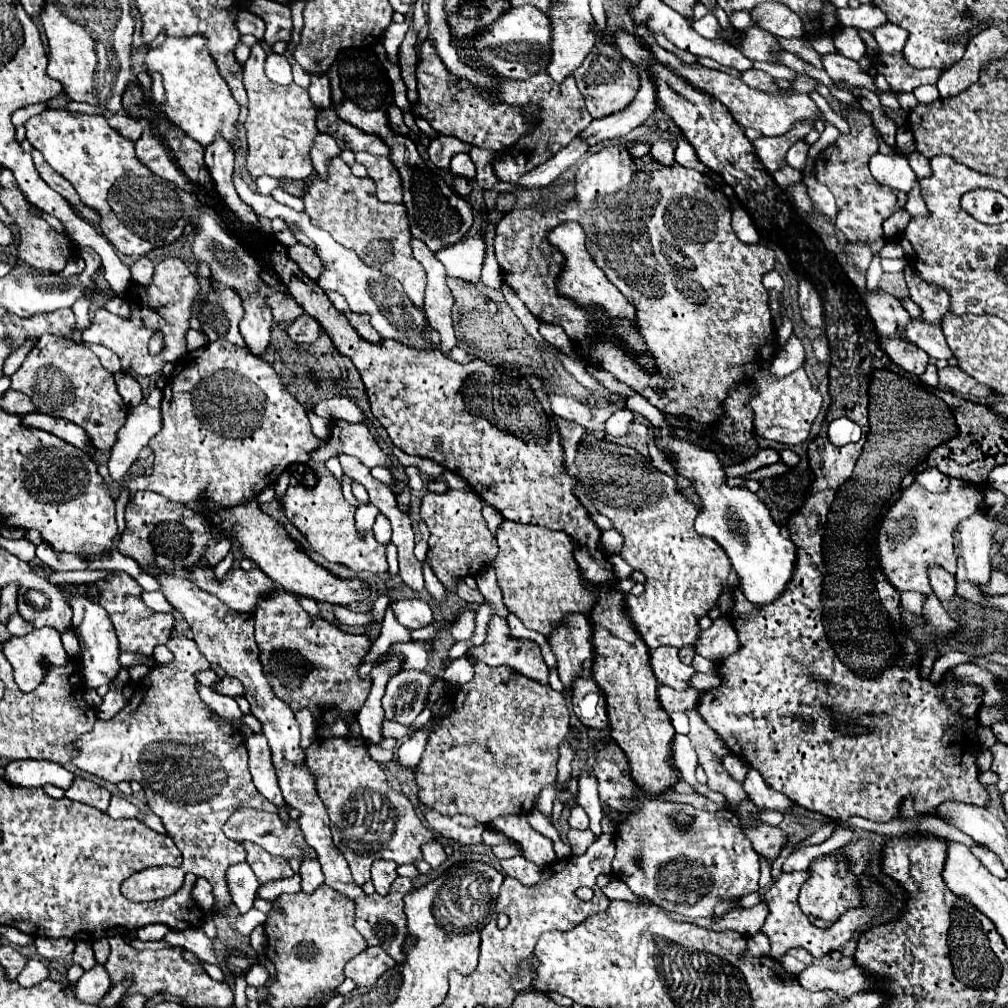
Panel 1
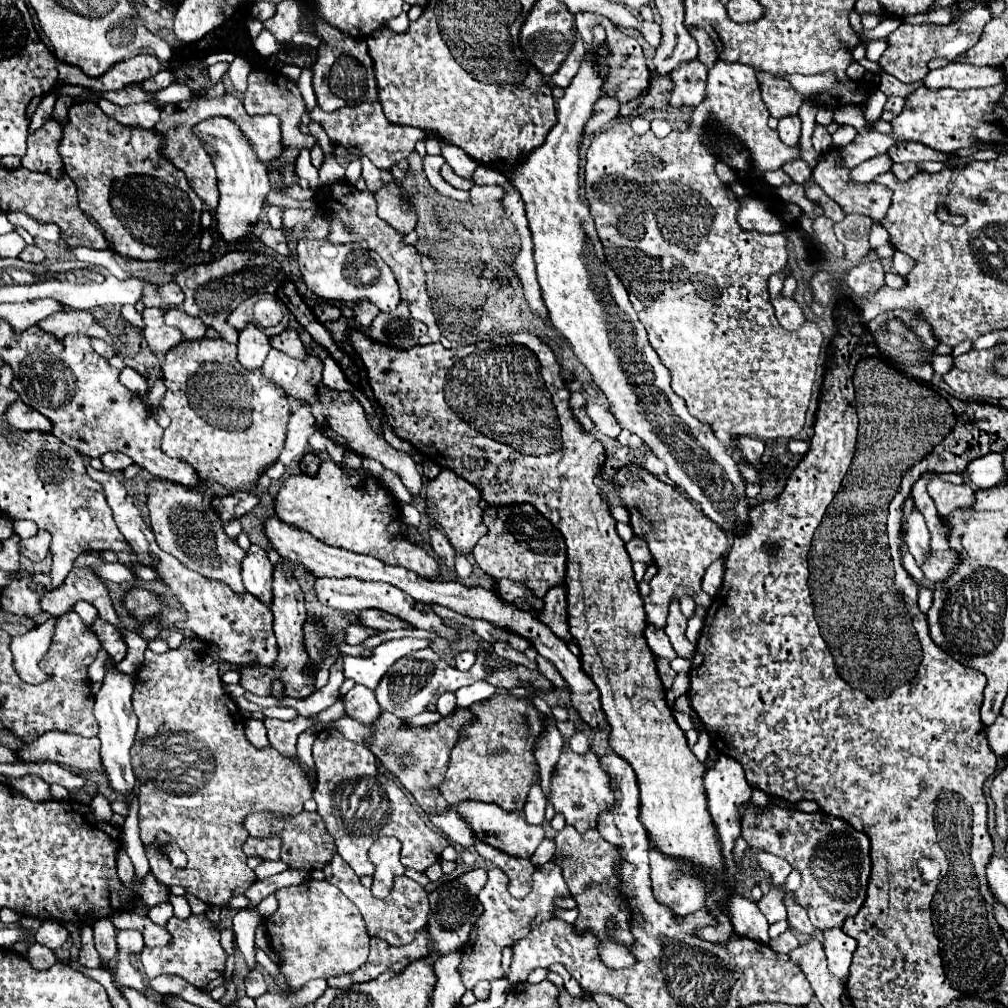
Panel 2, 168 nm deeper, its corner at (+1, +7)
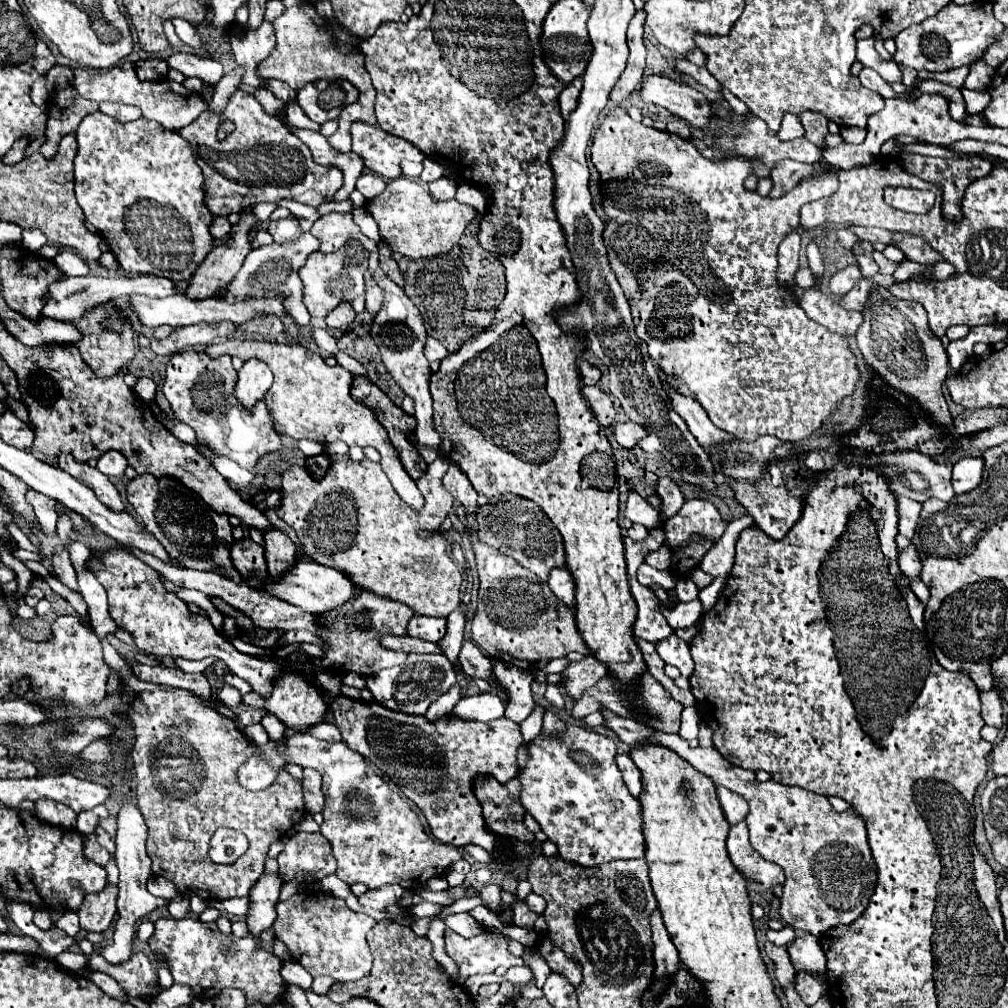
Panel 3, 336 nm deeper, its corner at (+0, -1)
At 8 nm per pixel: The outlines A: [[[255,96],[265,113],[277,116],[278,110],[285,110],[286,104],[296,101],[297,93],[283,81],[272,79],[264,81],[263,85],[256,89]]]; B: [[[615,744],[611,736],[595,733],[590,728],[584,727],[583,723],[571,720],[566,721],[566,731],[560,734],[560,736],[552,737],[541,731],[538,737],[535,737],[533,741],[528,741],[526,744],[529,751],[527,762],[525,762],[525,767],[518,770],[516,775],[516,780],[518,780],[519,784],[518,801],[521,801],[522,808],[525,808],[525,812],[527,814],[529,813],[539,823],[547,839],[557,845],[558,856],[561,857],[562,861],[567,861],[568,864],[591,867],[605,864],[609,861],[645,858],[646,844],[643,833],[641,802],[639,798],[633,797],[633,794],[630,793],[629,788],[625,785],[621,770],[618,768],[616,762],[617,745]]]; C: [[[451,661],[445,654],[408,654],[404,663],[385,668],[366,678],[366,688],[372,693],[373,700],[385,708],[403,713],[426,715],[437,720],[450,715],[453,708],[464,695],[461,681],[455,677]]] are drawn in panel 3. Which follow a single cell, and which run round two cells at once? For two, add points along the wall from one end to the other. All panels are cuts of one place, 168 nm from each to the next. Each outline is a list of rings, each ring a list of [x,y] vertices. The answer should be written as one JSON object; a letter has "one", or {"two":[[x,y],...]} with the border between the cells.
{"A":{"two":[[263,84],[275,97],[285,104]]},"B":"one","C":{"two":[[457,679],[426,709],[426,714]]}}

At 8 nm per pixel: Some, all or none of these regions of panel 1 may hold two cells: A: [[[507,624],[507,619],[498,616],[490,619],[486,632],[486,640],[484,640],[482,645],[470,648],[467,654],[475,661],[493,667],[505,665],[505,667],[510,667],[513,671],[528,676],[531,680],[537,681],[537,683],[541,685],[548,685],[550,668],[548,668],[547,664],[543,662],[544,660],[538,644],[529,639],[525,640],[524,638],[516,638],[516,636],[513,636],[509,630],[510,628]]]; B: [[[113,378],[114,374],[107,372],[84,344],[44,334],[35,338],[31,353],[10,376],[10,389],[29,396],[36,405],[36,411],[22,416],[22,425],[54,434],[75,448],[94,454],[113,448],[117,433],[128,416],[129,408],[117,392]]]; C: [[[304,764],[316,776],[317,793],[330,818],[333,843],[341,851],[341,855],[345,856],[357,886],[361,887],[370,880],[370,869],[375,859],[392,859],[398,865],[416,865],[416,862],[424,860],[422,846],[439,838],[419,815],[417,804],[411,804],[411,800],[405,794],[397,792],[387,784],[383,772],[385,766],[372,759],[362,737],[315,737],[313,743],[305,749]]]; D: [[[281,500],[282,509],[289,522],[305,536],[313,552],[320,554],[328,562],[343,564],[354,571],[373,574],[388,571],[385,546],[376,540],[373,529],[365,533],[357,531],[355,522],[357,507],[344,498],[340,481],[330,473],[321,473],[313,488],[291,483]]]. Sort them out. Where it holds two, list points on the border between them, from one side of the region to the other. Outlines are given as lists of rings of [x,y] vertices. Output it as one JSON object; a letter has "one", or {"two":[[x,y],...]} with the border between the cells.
{"A":"one","B":{"two":[[35,411],[53,414],[75,423],[88,436],[89,443],[95,451]]},"C":"one","D":"one"}

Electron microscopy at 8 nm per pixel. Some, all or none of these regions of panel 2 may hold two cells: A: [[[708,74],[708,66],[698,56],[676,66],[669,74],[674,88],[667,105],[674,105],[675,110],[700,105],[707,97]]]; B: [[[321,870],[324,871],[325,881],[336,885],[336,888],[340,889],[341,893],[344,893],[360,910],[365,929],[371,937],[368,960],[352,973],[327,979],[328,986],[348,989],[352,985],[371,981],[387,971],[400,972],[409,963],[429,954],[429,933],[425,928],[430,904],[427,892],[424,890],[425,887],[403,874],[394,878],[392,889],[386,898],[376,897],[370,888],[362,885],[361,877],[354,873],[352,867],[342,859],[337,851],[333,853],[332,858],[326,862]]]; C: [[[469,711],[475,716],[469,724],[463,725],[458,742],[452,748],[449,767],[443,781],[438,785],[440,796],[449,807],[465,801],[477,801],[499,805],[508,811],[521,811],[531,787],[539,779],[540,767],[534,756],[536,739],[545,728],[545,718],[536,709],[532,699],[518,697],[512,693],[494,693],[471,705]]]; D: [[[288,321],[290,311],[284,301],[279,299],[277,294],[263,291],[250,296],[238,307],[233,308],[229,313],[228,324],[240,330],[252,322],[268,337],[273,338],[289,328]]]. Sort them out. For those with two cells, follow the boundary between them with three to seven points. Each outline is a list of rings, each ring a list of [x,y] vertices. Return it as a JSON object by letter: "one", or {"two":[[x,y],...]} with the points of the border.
{"A":"one","B":{"two":[[424,927],[407,944],[393,945],[378,936],[371,938]]},"C":"one","D":"one"}

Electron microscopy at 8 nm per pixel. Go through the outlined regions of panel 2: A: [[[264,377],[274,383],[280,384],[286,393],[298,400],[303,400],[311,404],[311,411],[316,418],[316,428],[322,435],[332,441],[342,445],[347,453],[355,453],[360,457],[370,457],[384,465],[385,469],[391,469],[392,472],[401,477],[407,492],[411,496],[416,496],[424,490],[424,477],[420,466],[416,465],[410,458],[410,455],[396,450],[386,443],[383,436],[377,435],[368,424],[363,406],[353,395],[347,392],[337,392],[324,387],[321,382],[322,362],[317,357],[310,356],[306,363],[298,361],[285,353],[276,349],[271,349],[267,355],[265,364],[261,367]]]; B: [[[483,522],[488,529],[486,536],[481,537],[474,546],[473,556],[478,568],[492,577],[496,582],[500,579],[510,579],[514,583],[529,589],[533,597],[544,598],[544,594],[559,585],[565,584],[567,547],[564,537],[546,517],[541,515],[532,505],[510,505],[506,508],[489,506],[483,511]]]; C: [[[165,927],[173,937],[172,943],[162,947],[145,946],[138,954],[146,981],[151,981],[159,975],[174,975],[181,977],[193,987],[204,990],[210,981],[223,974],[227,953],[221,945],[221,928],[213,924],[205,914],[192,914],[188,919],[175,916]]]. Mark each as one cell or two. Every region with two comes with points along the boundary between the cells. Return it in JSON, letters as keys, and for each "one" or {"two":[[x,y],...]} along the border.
{"A":"one","B":"one","C":"one"}

